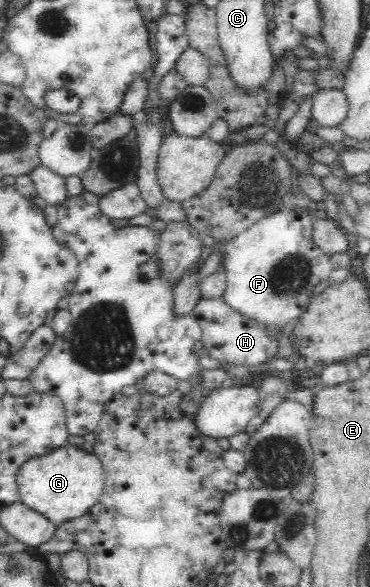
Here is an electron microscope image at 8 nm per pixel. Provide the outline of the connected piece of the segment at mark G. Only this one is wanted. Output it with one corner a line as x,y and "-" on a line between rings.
67,443
48,453
30,457
17,473
20,501
49,518
54,525
81,517
98,503
105,486
105,473
96,454

